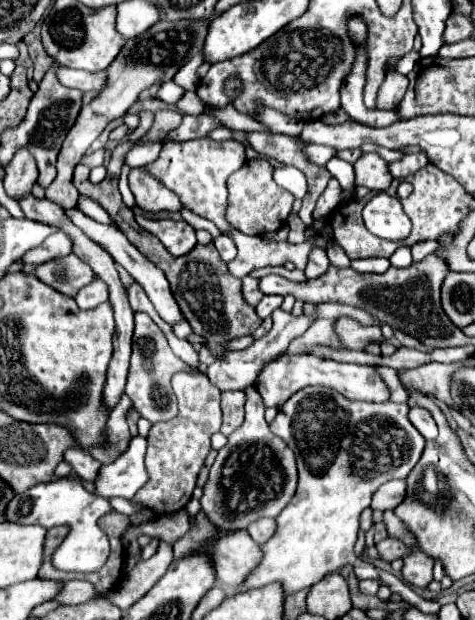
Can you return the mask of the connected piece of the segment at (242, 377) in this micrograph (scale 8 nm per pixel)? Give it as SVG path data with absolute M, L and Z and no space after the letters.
M276 309L272 313L272 319L274 319L274 327L270 329L270 333L264 337L255 340L251 346L244 350L227 351L224 357L216 359L208 369L206 369L206 377L212 381L214 387L218 387L220 391L236 391L236 389L246 389L248 385L252 385L258 377L258 373L262 371L264 363L272 361L274 357L278 357L288 349L290 341L294 337L300 337L312 323L310 317L306 315L300 315L300 317L294 317L292 313L284 313L282 309Z

